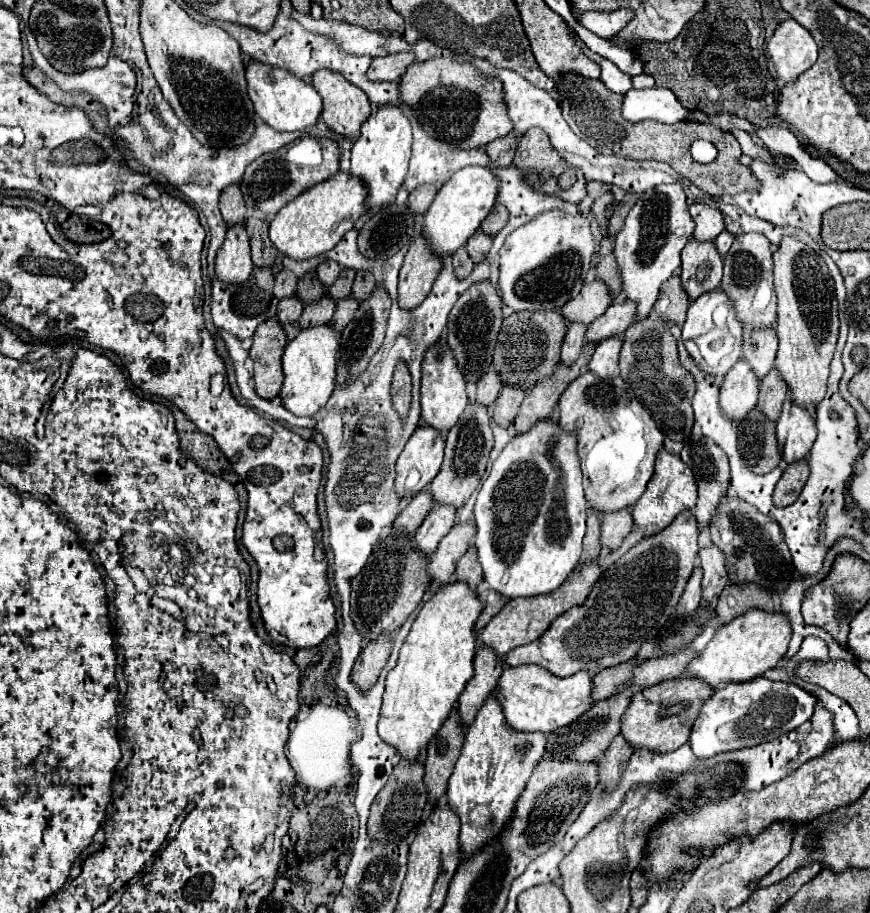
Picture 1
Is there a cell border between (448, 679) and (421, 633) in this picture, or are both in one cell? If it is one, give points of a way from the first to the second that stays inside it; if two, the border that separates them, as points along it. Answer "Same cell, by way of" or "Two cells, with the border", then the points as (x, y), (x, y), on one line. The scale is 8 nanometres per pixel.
Same cell, by way of (437, 653)

